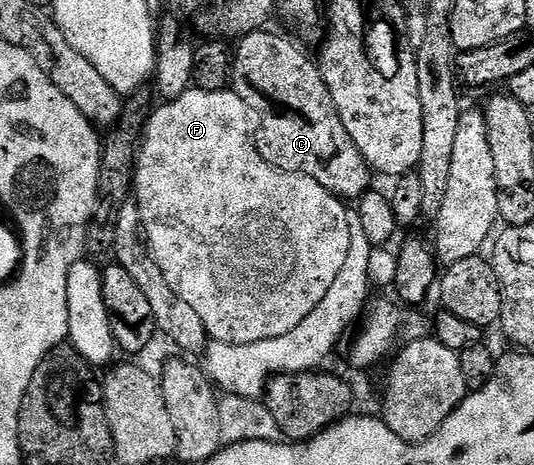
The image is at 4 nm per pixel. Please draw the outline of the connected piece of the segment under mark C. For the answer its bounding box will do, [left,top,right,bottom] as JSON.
[231,29,374,200]

